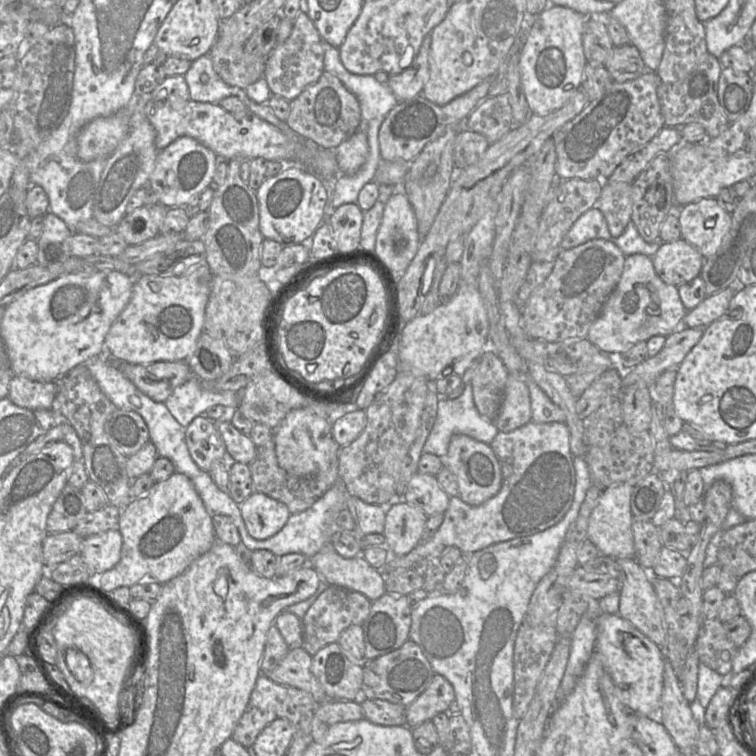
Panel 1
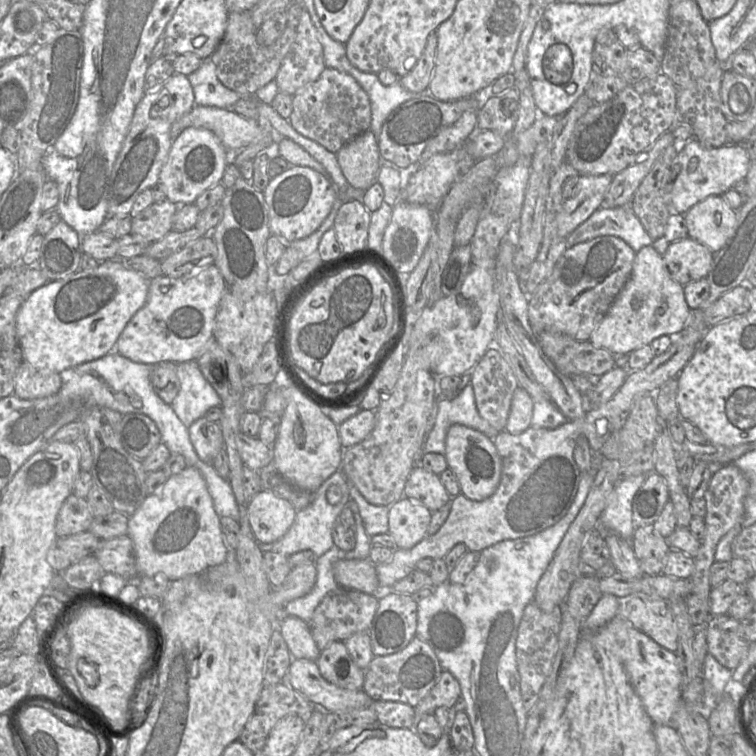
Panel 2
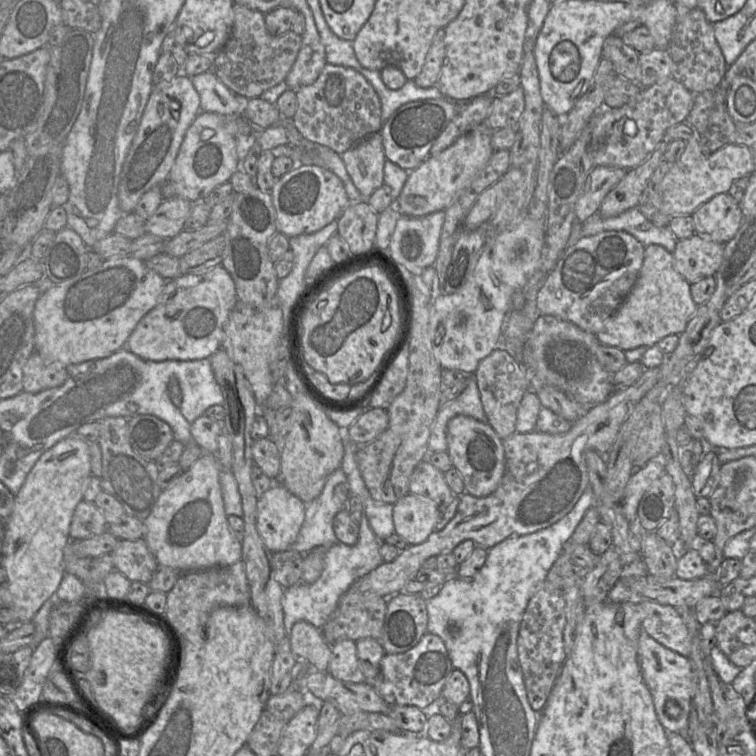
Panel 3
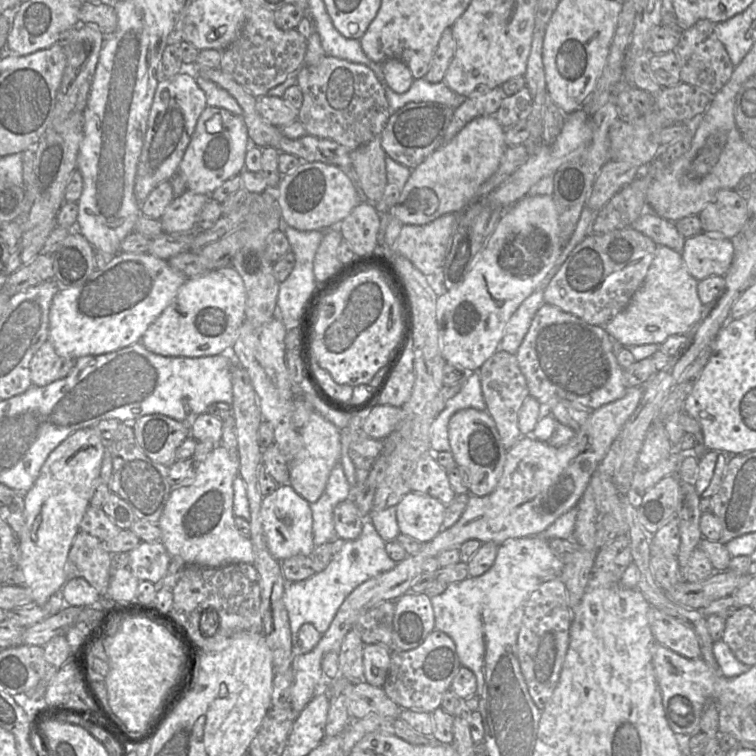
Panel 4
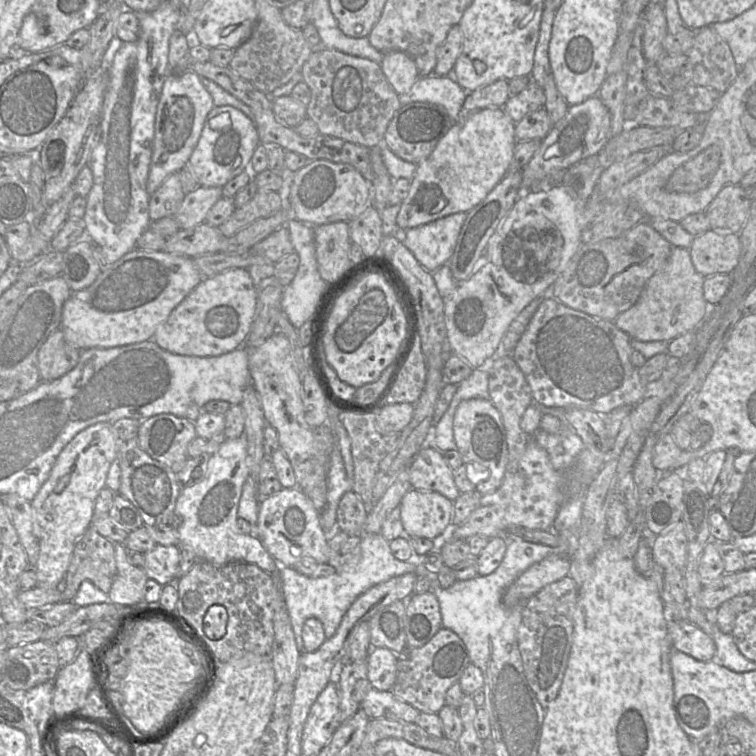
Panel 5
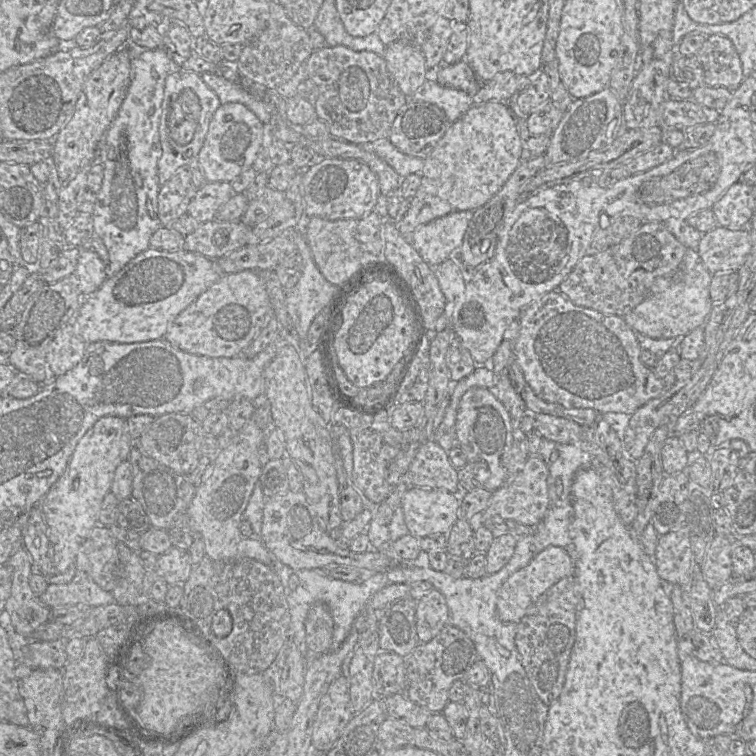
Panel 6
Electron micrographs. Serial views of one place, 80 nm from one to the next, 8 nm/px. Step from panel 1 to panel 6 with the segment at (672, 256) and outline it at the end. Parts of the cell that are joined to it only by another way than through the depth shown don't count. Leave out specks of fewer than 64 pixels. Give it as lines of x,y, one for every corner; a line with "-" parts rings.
717,226
702,234
696,251
707,270
714,275
737,272
745,263
751,247
747,228
732,230

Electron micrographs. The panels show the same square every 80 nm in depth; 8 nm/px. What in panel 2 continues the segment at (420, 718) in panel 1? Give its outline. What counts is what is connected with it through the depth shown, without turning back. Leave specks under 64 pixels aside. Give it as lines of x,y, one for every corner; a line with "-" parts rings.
443,671
437,684
414,708
417,717
434,714
439,707
452,708
461,698
458,680
448,671

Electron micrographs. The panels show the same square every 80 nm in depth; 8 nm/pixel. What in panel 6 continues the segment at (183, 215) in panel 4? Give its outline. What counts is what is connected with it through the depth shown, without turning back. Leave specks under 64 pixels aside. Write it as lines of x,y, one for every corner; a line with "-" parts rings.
207,182
191,199
187,214
200,223
211,221
219,208
234,195
229,182

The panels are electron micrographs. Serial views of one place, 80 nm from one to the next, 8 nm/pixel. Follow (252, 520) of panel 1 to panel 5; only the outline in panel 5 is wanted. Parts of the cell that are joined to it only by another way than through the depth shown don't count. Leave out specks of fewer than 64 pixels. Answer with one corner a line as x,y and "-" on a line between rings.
298,487
282,488
276,494
261,498
256,535
280,565
292,567
303,558
312,558
320,564
330,564
335,568
343,566
333,558
341,554
329,547
328,536
320,525
318,511

